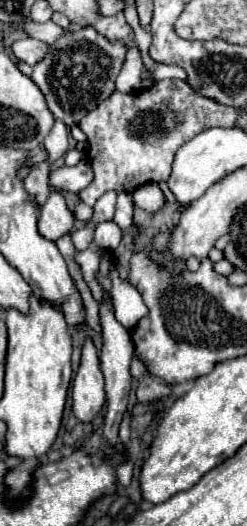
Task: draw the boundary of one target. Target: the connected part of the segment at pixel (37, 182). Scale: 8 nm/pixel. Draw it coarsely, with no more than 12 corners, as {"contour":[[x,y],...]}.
{"contour":[[51,160],[31,166],[25,190],[35,198],[35,206],[47,202],[51,188],[47,176]]}

